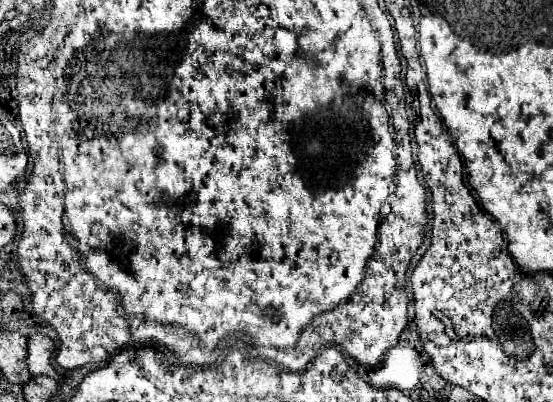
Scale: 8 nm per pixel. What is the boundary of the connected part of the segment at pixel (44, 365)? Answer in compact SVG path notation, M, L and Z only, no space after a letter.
M32 335L28 339L28 371L36 377L36 375L46 375L46 377L54 377L58 379L58 371L54 369L52 363L52 355L54 355L54 341L48 335Z

